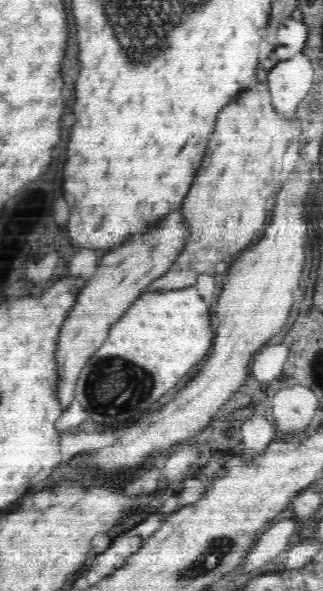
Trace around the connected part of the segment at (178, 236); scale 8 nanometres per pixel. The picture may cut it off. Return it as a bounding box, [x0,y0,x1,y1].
[58,213,188,409]

